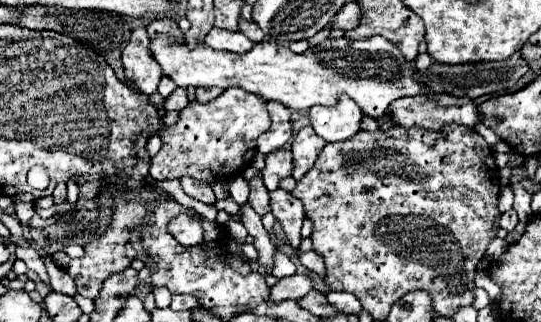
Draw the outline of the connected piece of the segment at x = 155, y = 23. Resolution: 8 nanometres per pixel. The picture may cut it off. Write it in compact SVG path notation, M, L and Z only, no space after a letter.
M163 17L163 19L153 19L149 25L147 25L147 33L149 35L157 35L157 33L169 33L169 35L175 35L175 39L183 39L183 33L177 25L177 21L169 19L169 17Z

